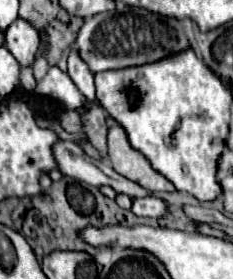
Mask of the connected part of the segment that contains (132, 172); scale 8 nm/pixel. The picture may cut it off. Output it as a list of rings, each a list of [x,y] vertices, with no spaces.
[[[113,124],[109,128],[107,144],[109,144],[109,160],[115,172],[119,172],[121,176],[133,182],[139,182],[143,188],[151,192],[175,192],[175,186],[167,182],[167,178],[163,178],[157,170],[153,170],[147,158],[139,154],[139,150],[131,150],[131,144],[127,142],[127,132],[123,130],[123,126]]]

